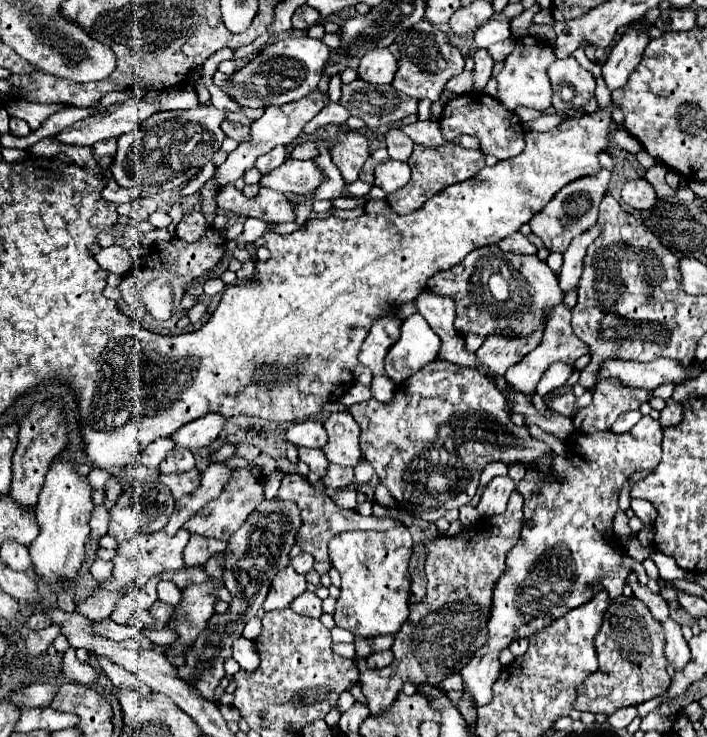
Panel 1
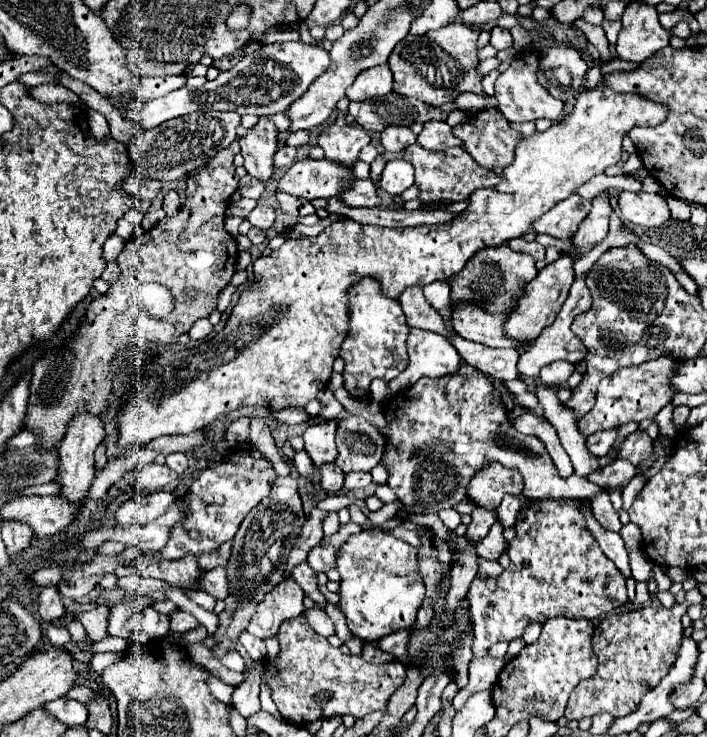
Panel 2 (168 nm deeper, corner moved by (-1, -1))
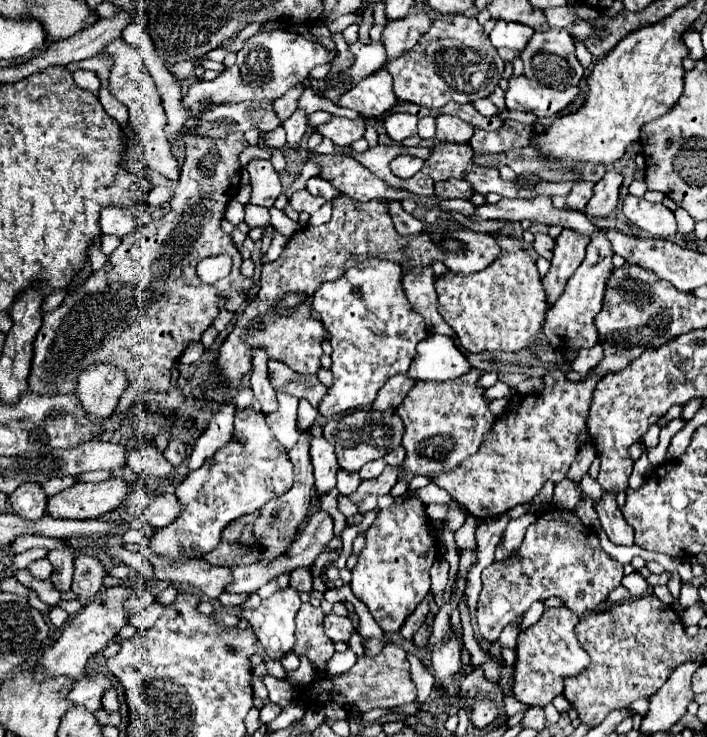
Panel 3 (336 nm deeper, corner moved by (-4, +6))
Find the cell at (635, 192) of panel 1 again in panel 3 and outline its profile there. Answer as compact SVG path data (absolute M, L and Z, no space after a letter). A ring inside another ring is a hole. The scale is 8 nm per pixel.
M628 194L622 210L624 210L624 216L632 224L646 230L654 238L672 238L676 234L674 212L668 210L662 202L652 204L646 198L638 198L638 196Z

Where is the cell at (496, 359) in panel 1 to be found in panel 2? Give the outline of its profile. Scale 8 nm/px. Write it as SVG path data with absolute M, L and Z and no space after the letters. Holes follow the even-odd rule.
M561 255L557 261L545 265L539 273L537 279L533 279L527 285L527 293L519 299L517 309L509 315L507 323L505 323L505 331L507 337L519 341L519 343L533 343L535 337L539 337L541 329L545 329L549 323L555 321L555 315L561 311L563 301L567 299L569 287L573 283L575 275L573 275L573 259L569 255Z

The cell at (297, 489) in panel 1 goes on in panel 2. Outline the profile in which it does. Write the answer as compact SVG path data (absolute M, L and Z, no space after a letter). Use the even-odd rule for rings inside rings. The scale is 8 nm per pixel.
M339 533L339 535L331 535L331 537L325 537L307 557L307 563L309 567L315 571L315 573L327 573L329 569L335 567L335 557L337 557L337 549L339 545L345 541L345 537Z

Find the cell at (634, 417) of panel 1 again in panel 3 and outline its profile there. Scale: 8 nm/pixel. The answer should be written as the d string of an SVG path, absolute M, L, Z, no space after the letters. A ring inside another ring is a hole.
M586 442L586 444L580 448L576 460L572 462L572 466L570 466L570 470L568 470L568 478L578 482L578 480L588 472L588 468L590 468L590 464L592 464L594 458L596 458L596 448L594 448L592 442Z

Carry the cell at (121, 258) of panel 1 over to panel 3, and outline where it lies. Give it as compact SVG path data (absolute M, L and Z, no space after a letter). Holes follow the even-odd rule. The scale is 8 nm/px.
M132 206L132 208L104 208L104 212L100 212L100 228L104 234L110 236L118 236L124 238L126 234L134 232L140 222L136 220L136 212L142 206Z

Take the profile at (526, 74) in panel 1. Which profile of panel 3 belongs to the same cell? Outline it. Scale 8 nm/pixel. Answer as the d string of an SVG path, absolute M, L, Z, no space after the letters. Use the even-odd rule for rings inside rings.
M524 74L510 76L506 90L506 108L534 112L538 118L556 116L578 96L578 92L580 90L576 86L566 90L554 90L526 78Z

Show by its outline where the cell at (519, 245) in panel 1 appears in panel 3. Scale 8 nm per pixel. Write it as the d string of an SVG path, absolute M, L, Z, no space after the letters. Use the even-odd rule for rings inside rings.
M536 234L534 242L532 242L532 248L544 256L546 260L552 260L552 248L554 248L554 240L548 236L548 234Z

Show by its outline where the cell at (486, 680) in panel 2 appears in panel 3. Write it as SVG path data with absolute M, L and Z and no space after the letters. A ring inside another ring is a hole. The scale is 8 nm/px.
M520 620L518 622L514 622L514 624L510 624L510 626L506 626L504 630L502 630L502 634L500 634L500 638L498 638L498 642L500 642L500 648L514 648L516 646L516 638L518 638L518 624L520 624Z

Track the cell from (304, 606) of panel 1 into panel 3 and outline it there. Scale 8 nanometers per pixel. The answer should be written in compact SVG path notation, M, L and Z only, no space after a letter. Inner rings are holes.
M332 612L332 614L326 614L326 618L324 618L324 630L326 630L326 634L328 634L334 642L338 642L338 640L348 642L350 632L352 632L354 628L352 628L352 622L350 622L348 618L338 616L338 614Z

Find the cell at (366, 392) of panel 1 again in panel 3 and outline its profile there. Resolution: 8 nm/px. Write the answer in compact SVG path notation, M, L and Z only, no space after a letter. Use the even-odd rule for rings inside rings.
M428 334L420 340L416 352L408 370L408 376L414 380L454 380L470 368L466 356L448 336Z

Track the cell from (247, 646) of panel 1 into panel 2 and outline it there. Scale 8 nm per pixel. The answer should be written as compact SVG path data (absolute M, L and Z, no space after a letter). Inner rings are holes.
M253 661L251 669L245 671L245 683L241 683L233 693L233 705L245 719L261 711L261 703L259 703L261 671L263 671L263 665L259 661Z

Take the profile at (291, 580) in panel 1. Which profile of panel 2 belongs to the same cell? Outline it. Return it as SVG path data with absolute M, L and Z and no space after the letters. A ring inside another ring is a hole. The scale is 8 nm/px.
M285 579L257 605L247 631L259 639L275 637L283 621L293 619L303 611L301 587L293 579Z

